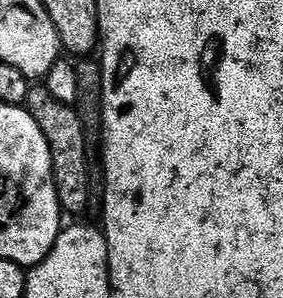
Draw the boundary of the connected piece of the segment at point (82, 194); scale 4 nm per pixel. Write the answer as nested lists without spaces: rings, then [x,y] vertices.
[[[44,86],[29,89],[25,107],[48,142],[48,150],[52,154],[54,185],[63,213],[84,211],[90,200],[90,160],[86,157],[86,128],[78,117],[79,109],[60,102]]]

